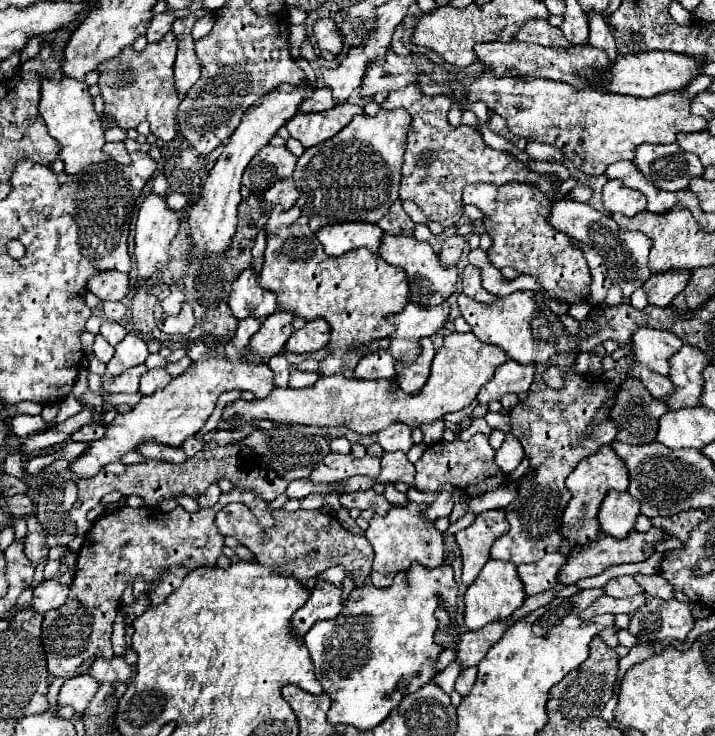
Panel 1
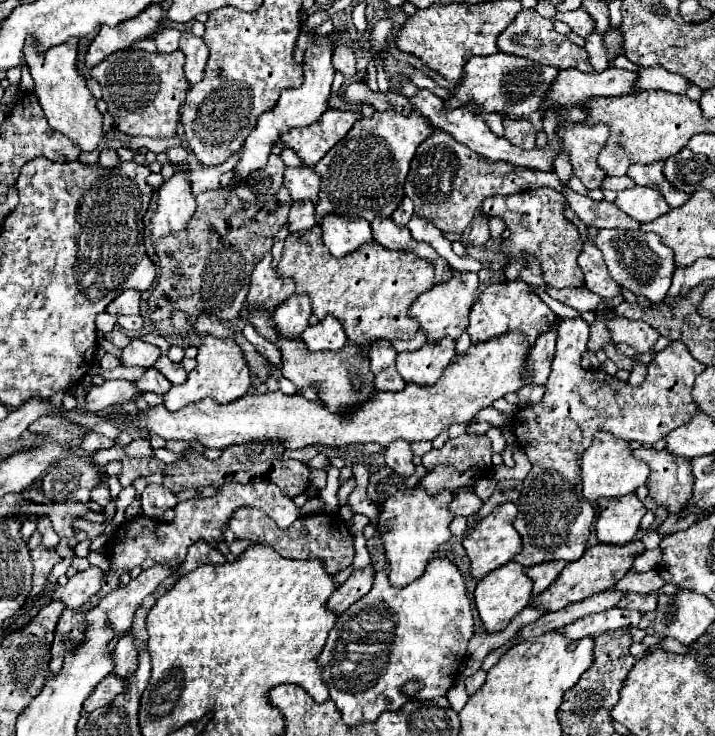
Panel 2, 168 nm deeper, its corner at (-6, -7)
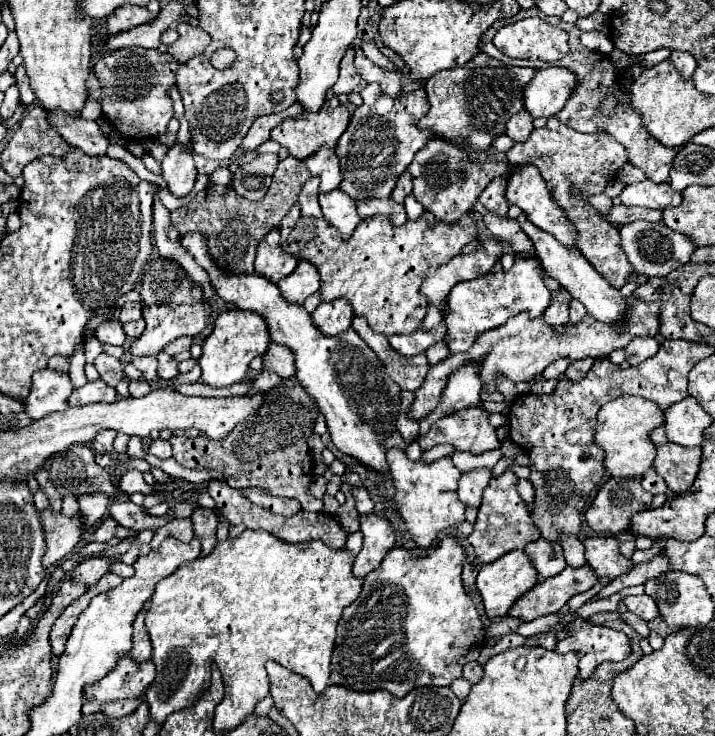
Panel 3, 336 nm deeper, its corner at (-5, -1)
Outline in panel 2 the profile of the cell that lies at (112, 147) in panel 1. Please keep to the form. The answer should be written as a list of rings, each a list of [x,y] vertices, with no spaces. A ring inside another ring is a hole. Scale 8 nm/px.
[[[113,148],[101,150],[101,156],[99,156],[99,164],[101,164],[101,166],[113,168],[113,166],[117,166],[119,162],[121,162],[121,160],[119,160],[119,156],[117,156],[117,152],[115,152]]]

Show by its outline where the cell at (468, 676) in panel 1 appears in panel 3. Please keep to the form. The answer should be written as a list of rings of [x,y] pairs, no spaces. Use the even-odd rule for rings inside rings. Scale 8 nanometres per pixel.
[[[468,662],[464,666],[464,678],[472,684],[476,684],[480,678],[482,678],[482,666],[478,662]]]

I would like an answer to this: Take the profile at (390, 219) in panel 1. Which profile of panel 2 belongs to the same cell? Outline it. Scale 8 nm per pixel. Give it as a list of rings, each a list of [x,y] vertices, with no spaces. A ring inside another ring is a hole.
[[[405,196],[405,198],[403,198],[403,204],[393,212],[391,220],[393,220],[397,226],[407,226],[407,222],[411,220],[411,216],[413,216],[413,204],[411,204],[411,200]]]

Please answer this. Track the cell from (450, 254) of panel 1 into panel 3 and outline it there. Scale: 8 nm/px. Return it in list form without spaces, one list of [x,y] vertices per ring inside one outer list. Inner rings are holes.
[[[498,176],[494,178],[486,190],[482,192],[480,196],[480,204],[486,206],[492,214],[498,214],[498,216],[506,216],[508,212],[508,200],[506,200],[506,182],[508,178],[506,176]]]

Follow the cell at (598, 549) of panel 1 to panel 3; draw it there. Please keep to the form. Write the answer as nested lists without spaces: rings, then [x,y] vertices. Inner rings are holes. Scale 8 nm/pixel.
[[[588,566],[582,568],[564,568],[554,578],[546,578],[528,590],[514,606],[510,608],[508,616],[520,618],[522,622],[532,622],[534,618],[556,614],[572,596],[590,590],[598,578],[590,574]]]

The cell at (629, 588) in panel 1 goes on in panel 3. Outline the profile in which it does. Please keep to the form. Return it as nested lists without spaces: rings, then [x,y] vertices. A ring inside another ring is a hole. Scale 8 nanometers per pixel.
[[[642,594],[642,596],[628,596],[628,598],[624,598],[624,602],[628,606],[628,612],[640,616],[646,622],[650,622],[650,620],[654,620],[658,616],[658,608],[656,608],[654,600],[650,596],[646,596],[646,594]]]

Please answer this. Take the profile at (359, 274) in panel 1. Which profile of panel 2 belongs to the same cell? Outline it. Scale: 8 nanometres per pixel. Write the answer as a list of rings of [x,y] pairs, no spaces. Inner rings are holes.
[[[321,226],[287,236],[277,272],[281,278],[295,280],[297,296],[305,294],[311,298],[317,318],[335,316],[343,324],[347,338],[357,344],[381,338],[411,340],[418,324],[407,312],[417,296],[435,284],[435,272],[427,260],[419,260],[409,252],[391,252],[379,244],[361,248],[343,260],[333,258],[321,240]]]

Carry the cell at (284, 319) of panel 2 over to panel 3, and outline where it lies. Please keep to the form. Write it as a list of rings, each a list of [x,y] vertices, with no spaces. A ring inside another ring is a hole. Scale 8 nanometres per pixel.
[[[300,260],[296,270],[292,274],[288,274],[286,278],[282,278],[276,284],[282,292],[282,296],[288,302],[296,302],[302,304],[310,294],[314,294],[320,288],[320,278],[318,278],[318,270],[314,264]]]

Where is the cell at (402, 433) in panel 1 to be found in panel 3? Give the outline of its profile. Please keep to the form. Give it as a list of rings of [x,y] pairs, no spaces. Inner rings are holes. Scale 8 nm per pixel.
[[[398,448],[388,450],[388,464],[392,482],[396,486],[396,510],[400,512],[402,520],[406,522],[406,528],[410,536],[414,538],[416,546],[428,548],[436,536],[458,524],[464,522],[464,510],[466,504],[458,498],[458,480],[462,472],[452,464],[450,456],[440,458],[440,470],[434,470],[436,464],[424,464],[424,462],[412,462],[406,458],[406,454]]]

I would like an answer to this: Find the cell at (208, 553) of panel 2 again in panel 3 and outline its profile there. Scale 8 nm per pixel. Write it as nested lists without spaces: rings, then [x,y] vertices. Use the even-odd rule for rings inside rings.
[[[198,506],[192,512],[192,522],[194,522],[194,536],[200,538],[202,542],[202,556],[206,556],[216,546],[216,526],[218,526],[216,514],[210,508]]]

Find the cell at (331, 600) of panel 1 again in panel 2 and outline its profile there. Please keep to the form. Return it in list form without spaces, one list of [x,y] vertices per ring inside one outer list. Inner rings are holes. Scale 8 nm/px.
[[[367,566],[363,570],[355,570],[327,600],[327,610],[335,616],[343,614],[353,602],[357,602],[363,594],[369,592],[373,584],[373,568]]]

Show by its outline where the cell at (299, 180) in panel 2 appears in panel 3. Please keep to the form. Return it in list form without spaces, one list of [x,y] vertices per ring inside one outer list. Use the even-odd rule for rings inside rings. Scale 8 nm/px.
[[[322,146],[322,150],[318,150],[318,154],[310,156],[306,160],[306,166],[310,168],[312,176],[320,178],[320,192],[330,192],[334,188],[338,188],[338,184],[342,182],[342,170],[340,170],[340,160],[336,156],[336,148],[328,148]]]

